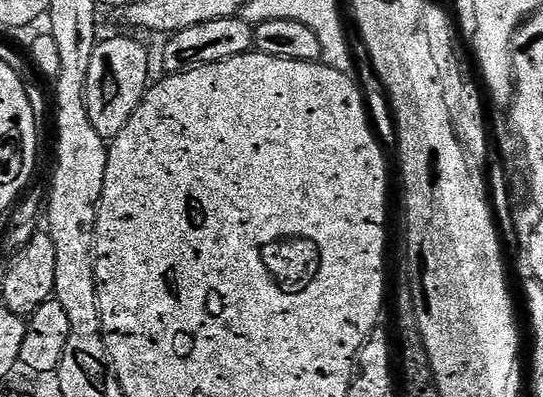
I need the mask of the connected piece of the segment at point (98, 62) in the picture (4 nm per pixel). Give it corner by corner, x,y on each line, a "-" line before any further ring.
130,37
99,40
92,51
92,64
88,66
86,106
88,119
92,119
92,127
96,127
103,139
113,139
120,135
120,131
124,131
128,119
132,119
151,81
150,57
140,42
133,41

